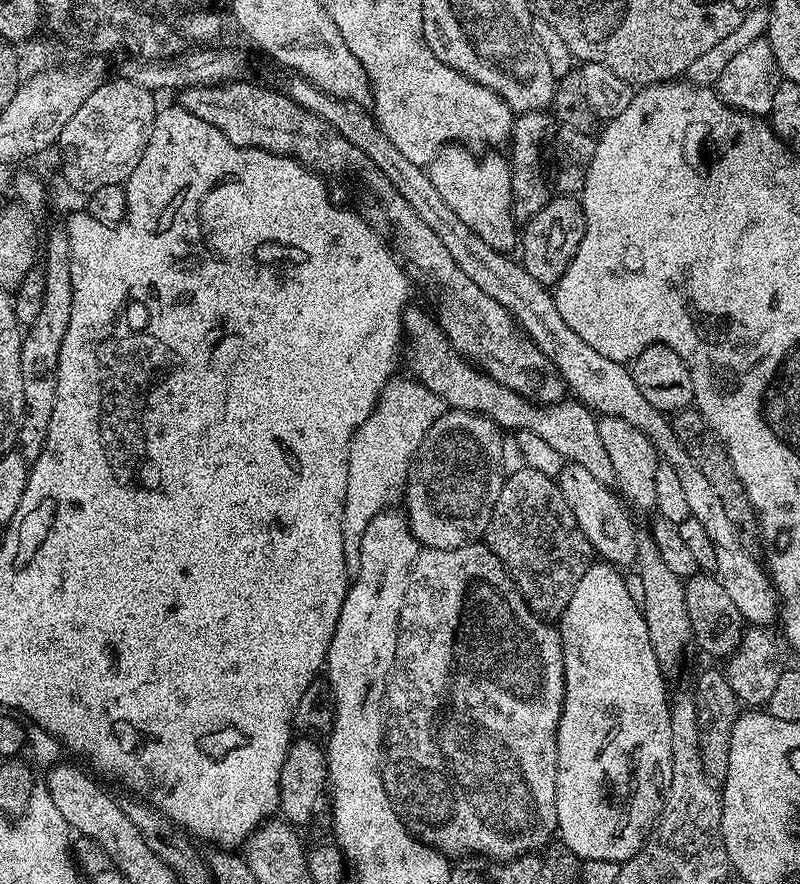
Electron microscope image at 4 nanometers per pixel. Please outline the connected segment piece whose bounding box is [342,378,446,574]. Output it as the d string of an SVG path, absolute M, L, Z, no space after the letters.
M393 378L380 392L378 402L368 418L356 428L348 447L348 477L346 478L346 506L344 507L344 553L349 573L360 568L360 543L366 526L379 512L391 509L401 497L408 479L408 470L422 438L438 422L446 405L434 390L415 378Z

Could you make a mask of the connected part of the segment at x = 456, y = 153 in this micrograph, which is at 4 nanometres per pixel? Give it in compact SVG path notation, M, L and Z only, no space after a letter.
M445 146L441 148L438 155L426 166L430 182L434 182L434 187L438 190L438 194L442 194L444 204L450 206L450 210L454 210L458 214L458 218L462 218L462 222L466 222L466 226L470 226L470 230L474 230L474 234L478 234L478 238L482 238L482 242L486 242L490 247L499 252L505 254L511 253L513 251L511 248L514 247L515 244L517 247L518 244L518 225L516 219L512 216L512 191L510 190L510 178L512 177L512 173L510 171L509 161L505 159L505 157L503 160L502 157L496 156L500 154L488 154L492 156L484 156L481 160L475 160L475 158L468 152L471 151L464 146Z

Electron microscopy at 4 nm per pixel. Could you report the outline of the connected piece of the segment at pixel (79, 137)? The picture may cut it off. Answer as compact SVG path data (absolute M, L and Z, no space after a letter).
M108 78L82 102L74 118L66 122L58 141L64 180L74 191L91 194L102 186L123 185L128 181L148 145L158 111L156 98L142 90L142 86L134 86L134 82Z

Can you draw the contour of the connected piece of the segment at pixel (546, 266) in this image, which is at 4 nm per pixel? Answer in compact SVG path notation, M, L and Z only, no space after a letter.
M572 194L553 195L548 204L542 206L542 210L538 210L538 214L534 214L534 218L522 228L522 263L530 278L538 278L538 282L545 286L555 286L562 274L566 274L566 266L570 266L574 254L578 254L583 233L584 211L579 199Z

